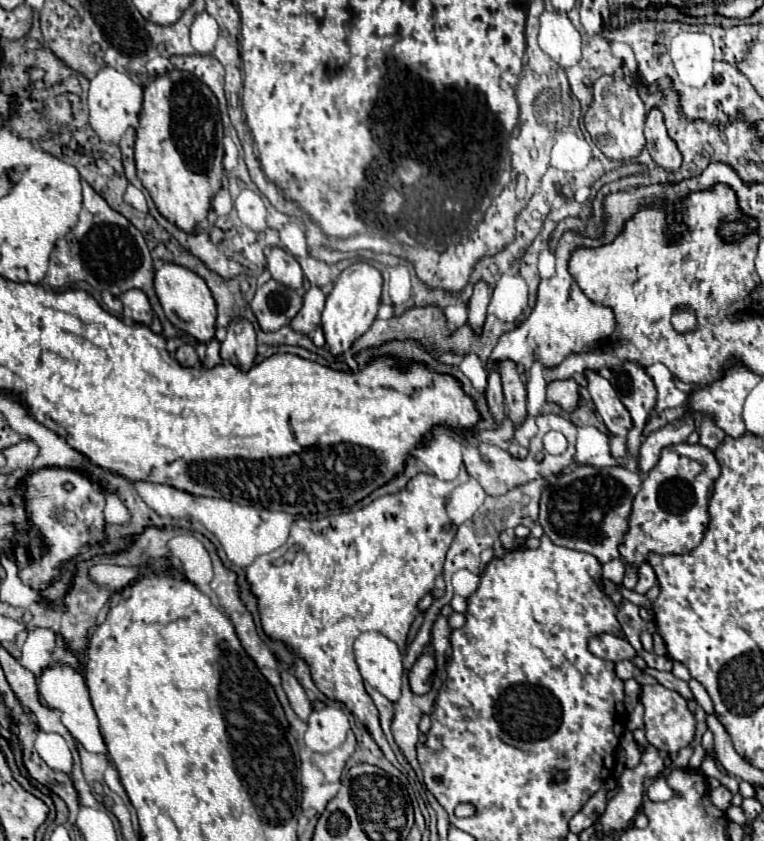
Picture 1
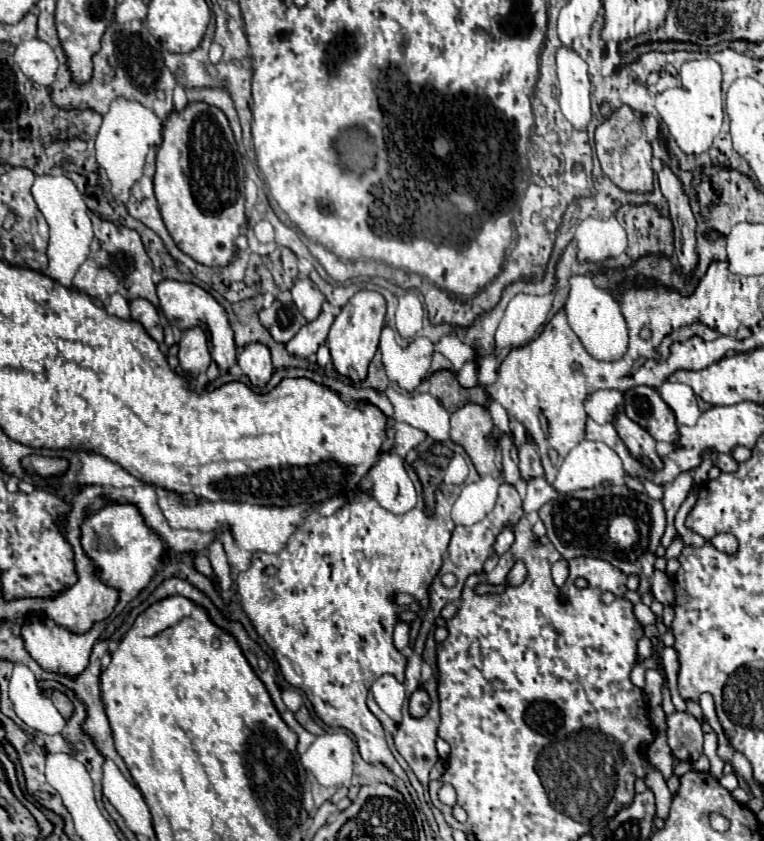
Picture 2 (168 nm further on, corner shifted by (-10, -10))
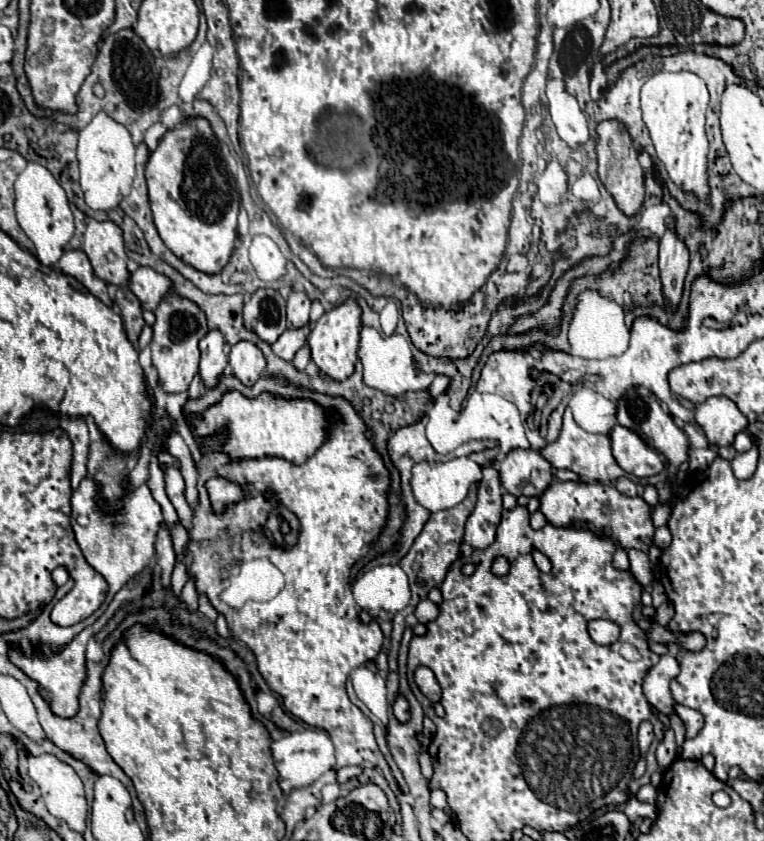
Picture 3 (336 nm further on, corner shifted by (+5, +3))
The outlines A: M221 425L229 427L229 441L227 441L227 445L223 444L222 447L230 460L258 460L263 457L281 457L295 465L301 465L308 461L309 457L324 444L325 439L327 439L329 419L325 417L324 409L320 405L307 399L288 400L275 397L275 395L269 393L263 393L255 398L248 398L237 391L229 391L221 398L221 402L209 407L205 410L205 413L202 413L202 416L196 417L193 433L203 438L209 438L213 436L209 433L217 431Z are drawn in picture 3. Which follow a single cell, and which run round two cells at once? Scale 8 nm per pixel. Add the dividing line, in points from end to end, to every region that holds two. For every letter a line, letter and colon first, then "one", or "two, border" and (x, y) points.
A: one

